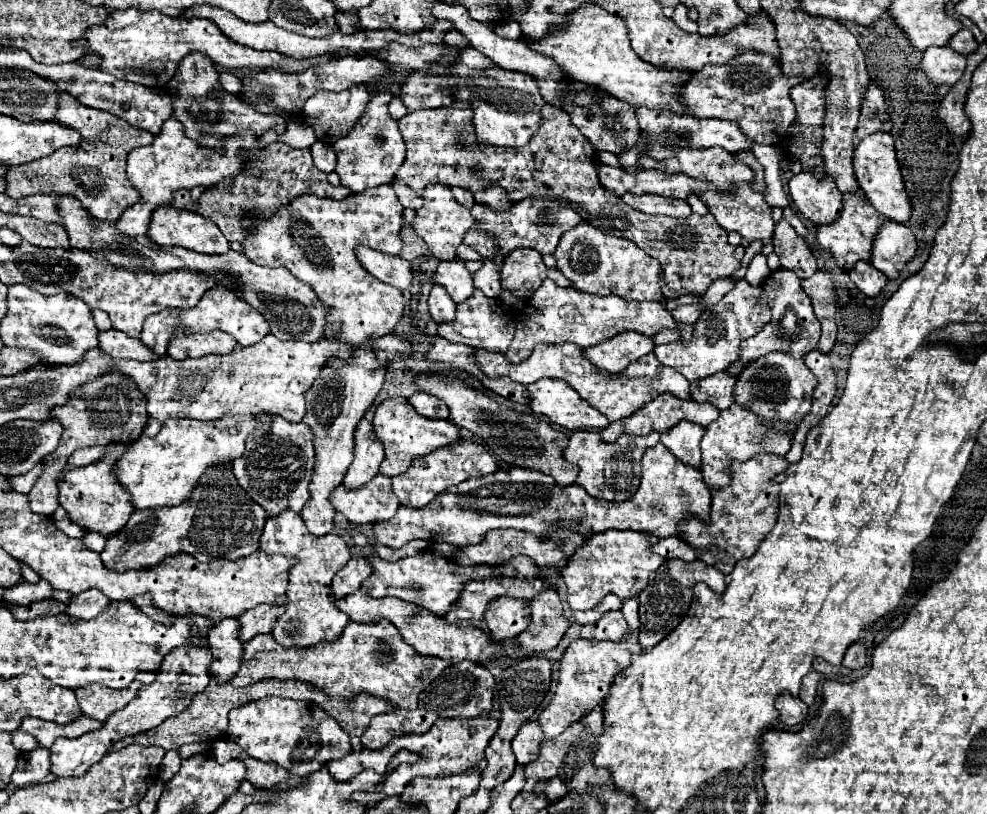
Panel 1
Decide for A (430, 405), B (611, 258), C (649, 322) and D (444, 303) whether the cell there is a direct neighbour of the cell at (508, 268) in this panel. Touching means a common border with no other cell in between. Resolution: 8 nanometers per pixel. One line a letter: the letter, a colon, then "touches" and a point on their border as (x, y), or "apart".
A: apart
B: touches (563, 274)
C: touches (553, 282)
D: apart

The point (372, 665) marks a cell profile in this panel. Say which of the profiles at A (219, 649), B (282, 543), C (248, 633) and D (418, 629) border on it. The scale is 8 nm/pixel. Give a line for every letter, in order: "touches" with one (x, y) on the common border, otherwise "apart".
A: touches (240, 662)
B: touches (308, 646)
C: touches (256, 636)
D: touches (403, 638)

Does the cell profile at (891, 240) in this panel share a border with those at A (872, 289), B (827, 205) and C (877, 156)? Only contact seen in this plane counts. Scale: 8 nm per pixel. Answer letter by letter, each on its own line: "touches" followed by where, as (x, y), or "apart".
A: touches (879, 271)
B: apart
C: touches (896, 221)

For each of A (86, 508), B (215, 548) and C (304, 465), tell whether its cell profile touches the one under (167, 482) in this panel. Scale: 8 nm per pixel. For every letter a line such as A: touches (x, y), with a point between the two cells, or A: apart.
A: touches (120, 482)
B: touches (190, 494)
C: touches (255, 436)

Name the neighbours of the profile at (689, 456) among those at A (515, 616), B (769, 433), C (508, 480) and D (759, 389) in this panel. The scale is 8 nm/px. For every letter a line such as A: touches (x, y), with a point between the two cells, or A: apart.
A: apart
B: touches (700, 448)
C: touches (677, 458)
D: apart

